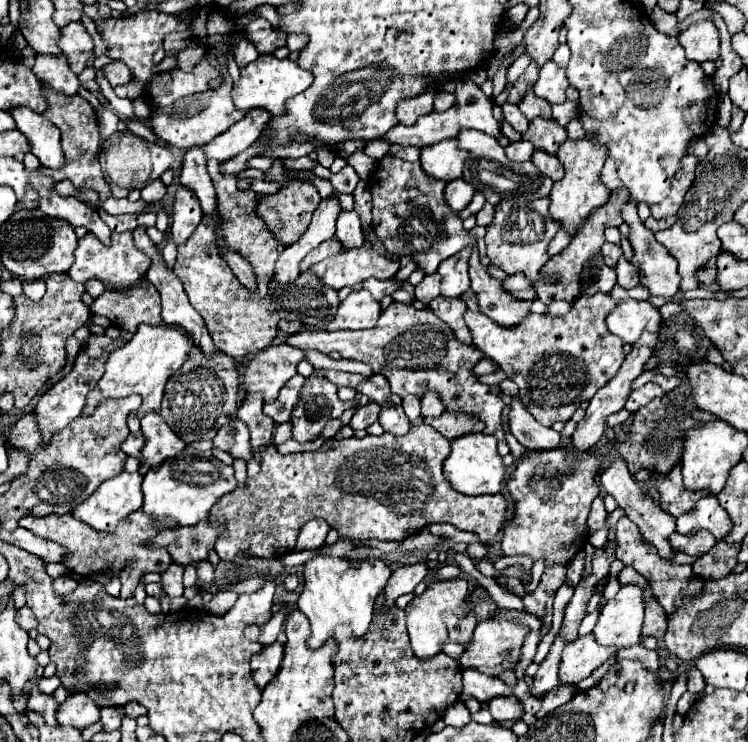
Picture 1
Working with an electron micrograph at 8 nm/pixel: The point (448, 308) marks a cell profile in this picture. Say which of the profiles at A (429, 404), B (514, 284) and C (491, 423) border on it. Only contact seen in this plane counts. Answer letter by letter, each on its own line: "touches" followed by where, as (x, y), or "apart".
A: apart
B: apart
C: touches (450, 327)

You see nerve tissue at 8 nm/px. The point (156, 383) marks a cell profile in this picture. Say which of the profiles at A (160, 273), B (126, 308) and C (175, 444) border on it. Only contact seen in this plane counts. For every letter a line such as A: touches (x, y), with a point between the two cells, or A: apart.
A: touches (170, 322)
B: touches (145, 323)
C: touches (149, 412)

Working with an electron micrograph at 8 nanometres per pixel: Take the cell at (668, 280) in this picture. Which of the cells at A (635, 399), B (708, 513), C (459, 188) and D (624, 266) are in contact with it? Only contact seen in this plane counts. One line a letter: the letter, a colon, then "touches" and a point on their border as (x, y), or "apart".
A: apart
B: apart
C: apart
D: touches (635, 269)

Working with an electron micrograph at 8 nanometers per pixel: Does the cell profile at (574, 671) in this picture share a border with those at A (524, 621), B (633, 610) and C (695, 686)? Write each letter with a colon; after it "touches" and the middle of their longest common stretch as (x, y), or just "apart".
A: apart
B: touches (603, 644)
C: apart

